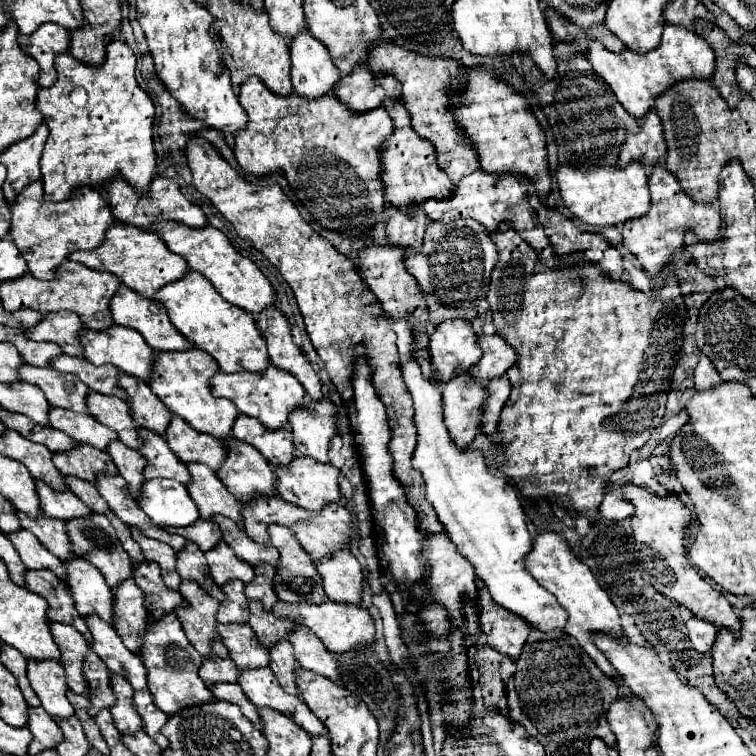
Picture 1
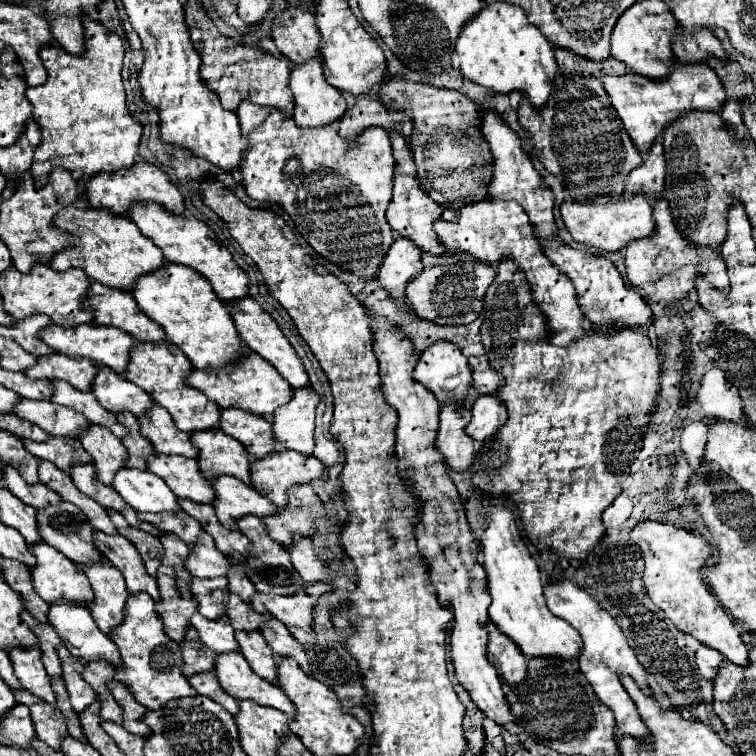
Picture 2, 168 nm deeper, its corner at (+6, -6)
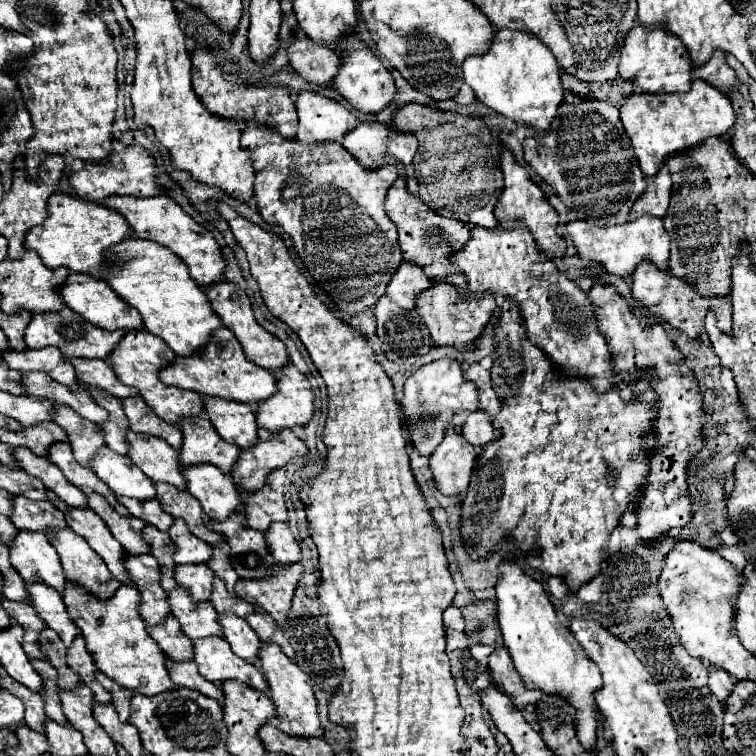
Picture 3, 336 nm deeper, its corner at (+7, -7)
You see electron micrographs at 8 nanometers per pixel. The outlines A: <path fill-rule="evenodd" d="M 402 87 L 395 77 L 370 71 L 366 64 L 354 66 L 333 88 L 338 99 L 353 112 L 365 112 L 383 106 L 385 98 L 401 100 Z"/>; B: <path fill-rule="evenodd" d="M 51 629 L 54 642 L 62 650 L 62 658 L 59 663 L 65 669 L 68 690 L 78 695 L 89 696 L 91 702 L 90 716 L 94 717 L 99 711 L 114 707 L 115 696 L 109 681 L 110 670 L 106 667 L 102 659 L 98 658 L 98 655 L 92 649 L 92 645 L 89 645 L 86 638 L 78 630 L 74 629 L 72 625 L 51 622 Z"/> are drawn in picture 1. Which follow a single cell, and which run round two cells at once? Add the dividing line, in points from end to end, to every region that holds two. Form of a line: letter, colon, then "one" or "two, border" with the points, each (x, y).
A: one
B: two, border (91, 649), (85, 654), (82, 663), (83, 675), (87, 682), (89, 695)

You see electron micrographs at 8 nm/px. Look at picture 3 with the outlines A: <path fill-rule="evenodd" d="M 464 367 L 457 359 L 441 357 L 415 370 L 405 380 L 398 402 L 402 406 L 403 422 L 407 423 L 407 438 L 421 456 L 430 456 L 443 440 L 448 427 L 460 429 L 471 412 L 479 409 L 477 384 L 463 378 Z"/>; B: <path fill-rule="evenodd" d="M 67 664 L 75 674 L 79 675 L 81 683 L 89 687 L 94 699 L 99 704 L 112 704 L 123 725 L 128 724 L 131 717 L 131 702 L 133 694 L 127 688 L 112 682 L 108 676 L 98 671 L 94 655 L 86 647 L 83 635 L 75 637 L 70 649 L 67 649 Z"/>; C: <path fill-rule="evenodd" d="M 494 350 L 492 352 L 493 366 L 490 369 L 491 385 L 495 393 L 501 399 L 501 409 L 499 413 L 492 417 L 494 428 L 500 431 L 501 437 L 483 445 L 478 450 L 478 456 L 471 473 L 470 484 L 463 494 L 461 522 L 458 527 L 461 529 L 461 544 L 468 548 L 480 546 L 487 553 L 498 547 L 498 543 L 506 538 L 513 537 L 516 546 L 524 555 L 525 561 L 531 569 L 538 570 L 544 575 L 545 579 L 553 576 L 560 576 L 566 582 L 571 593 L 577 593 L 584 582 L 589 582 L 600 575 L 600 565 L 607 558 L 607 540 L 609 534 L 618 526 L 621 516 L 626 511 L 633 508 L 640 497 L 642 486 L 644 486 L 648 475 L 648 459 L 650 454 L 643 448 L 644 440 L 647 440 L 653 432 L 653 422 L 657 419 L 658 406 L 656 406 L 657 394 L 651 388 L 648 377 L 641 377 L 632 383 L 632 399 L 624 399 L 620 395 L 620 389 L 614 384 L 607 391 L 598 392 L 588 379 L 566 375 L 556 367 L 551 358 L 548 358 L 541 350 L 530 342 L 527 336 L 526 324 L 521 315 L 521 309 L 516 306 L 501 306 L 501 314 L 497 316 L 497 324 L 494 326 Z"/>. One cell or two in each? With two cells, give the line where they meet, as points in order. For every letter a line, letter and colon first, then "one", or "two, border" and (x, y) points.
A: one
B: two, border (98, 671), (94, 674), (94, 677), (107, 690), (112, 703)
C: one

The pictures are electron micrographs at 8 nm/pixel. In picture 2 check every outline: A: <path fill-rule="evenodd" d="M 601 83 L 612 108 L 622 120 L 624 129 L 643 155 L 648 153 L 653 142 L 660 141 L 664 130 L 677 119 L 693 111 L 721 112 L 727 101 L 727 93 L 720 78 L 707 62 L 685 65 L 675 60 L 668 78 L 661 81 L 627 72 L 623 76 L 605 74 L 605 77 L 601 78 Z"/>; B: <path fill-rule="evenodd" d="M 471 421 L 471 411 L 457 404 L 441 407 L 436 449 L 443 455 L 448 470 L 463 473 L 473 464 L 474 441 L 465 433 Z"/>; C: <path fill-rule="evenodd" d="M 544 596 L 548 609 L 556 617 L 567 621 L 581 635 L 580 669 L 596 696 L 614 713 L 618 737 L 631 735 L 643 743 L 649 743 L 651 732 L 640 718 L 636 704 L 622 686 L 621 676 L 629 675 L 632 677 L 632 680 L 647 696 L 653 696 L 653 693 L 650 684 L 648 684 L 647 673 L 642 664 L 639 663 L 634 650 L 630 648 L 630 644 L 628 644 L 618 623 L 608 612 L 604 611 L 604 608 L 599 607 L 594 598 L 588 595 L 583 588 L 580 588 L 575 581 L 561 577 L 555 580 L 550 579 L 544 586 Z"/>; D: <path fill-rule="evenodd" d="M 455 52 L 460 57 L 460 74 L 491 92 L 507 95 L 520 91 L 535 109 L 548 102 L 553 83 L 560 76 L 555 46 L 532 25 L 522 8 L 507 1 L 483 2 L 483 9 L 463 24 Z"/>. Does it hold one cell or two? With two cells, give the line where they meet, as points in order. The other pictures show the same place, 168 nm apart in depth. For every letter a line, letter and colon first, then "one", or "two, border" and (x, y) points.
A: one
B: one
C: one
D: one

